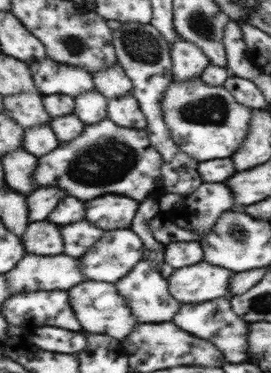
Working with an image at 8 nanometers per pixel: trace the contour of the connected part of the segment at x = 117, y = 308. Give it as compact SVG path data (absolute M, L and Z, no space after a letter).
M88 280L67 290L70 306L76 318L82 324L82 331L92 334L105 334L118 340L124 340L137 325L130 307L119 295L115 283Z

